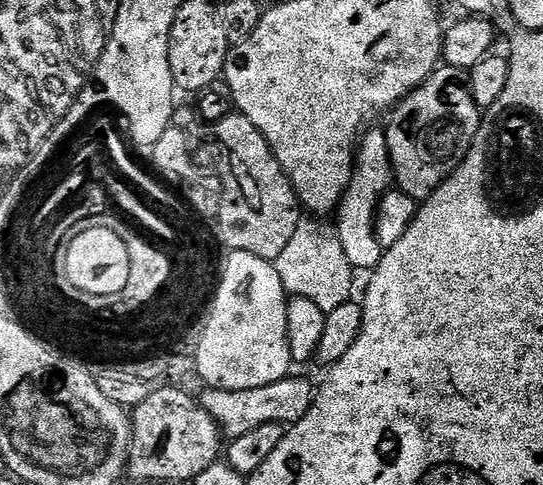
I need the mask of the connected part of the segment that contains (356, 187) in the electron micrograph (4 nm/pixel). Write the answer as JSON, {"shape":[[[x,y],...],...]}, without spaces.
{"shape":[[[380,126],[369,127],[363,133],[358,145],[356,165],[352,168],[350,186],[334,213],[334,219],[336,219],[334,231],[353,270],[360,271],[361,268],[364,274],[371,273],[384,257],[385,249],[380,247],[376,237],[376,211],[380,205],[380,199],[389,192],[393,184],[392,159],[385,129]]]}

